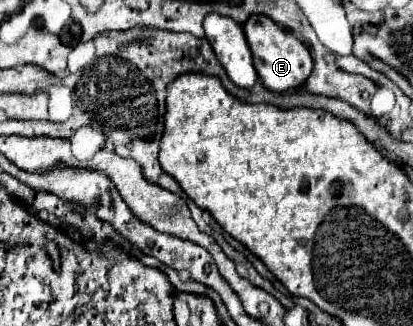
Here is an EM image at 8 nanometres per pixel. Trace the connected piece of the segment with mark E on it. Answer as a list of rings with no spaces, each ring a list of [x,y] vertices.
[[[250,16],[250,20],[244,24],[244,32],[252,50],[254,68],[268,90],[286,92],[300,88],[306,82],[314,68],[314,60],[308,46],[302,40],[298,40],[292,32],[280,28],[278,24],[272,24],[268,16]]]

